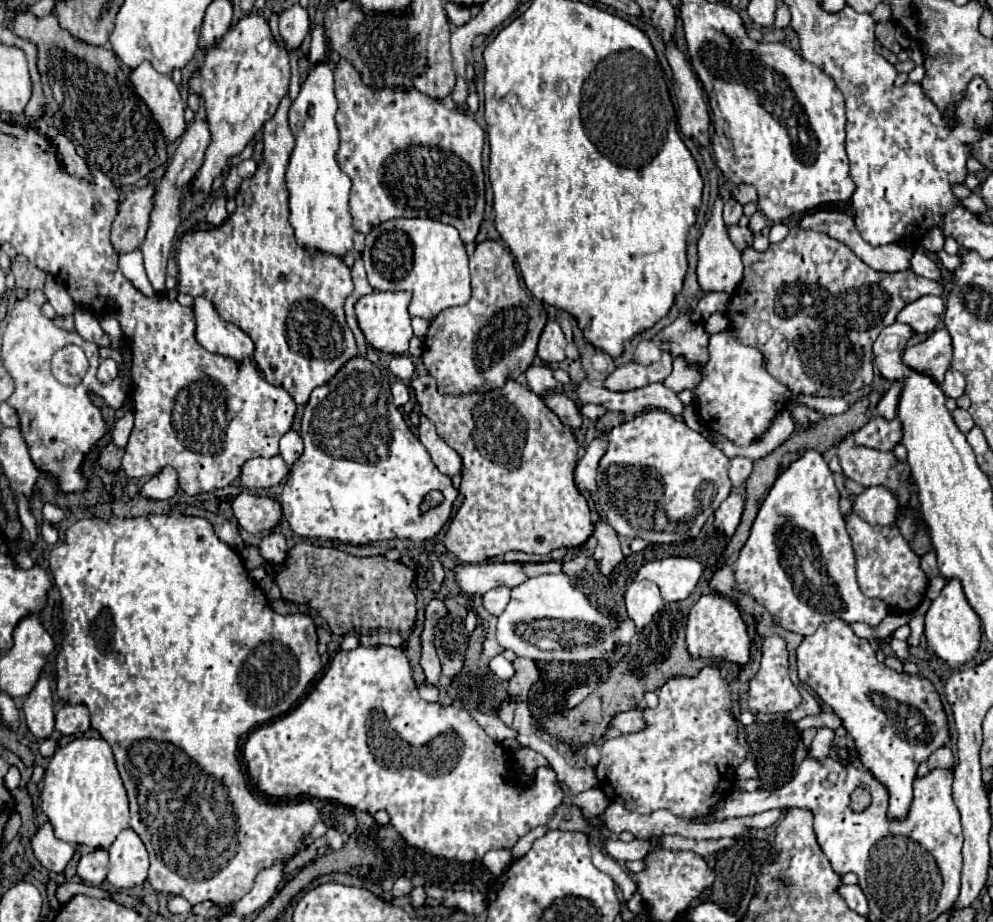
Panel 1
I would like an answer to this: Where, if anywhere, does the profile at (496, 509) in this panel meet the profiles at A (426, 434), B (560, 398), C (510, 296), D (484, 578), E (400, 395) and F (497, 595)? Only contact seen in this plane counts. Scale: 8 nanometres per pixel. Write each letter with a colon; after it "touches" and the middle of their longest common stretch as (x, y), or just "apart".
A: touches (444, 440)
B: touches (557, 415)
C: touches (461, 394)
D: touches (477, 563)
E: touches (410, 390)
F: apart

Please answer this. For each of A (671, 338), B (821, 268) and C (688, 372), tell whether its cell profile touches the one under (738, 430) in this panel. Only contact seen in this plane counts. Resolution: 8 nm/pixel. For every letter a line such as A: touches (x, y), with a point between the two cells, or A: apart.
A: touches (706, 350)
B: touches (762, 361)
C: touches (701, 378)

